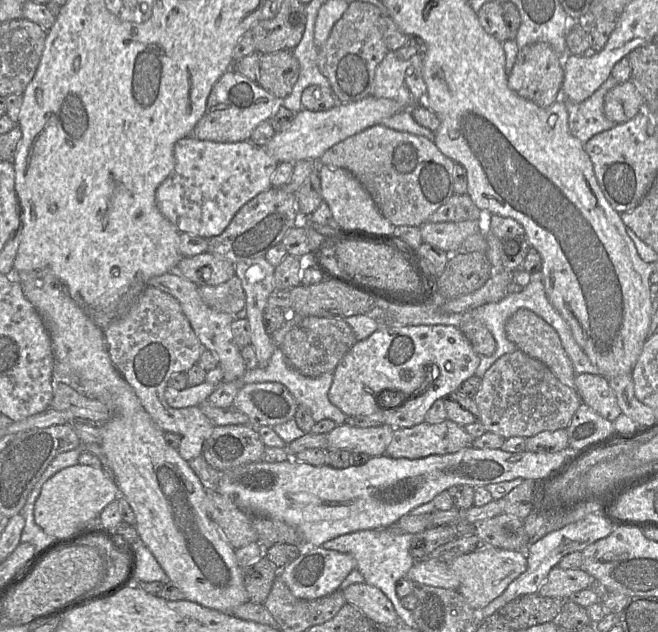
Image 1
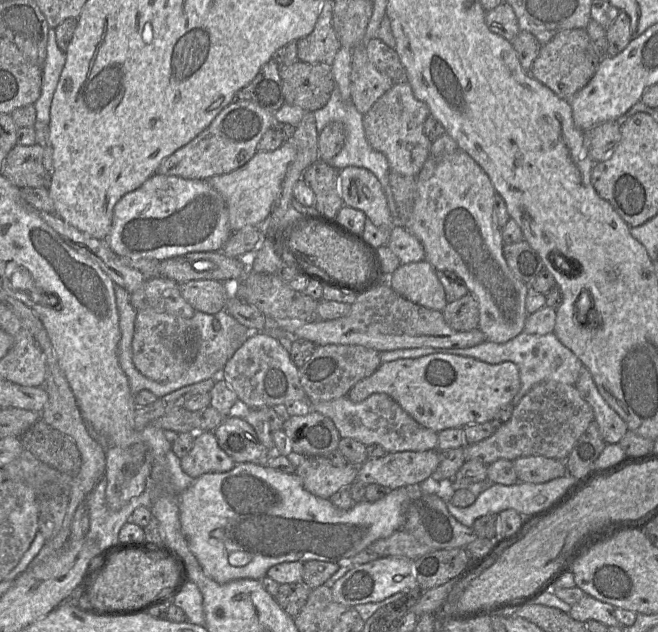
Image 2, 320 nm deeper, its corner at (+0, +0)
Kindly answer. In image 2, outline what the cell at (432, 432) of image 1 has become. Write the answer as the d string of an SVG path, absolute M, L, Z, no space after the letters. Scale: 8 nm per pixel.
M438 449L386 453L380 458L367 459L360 465L355 481L364 485L375 483L394 490L425 481L440 461Z

